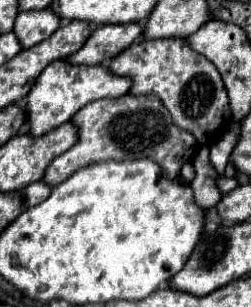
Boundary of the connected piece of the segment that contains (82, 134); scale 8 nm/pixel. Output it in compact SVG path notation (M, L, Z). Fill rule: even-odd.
M120 96L114 100L96 100L92 104L86 104L82 110L74 114L70 120L78 132L78 142L52 160L52 164L44 172L44 182L48 186L58 186L64 182L70 174L74 174L78 168L106 162L106 160L138 160L138 158L150 158L162 168L164 176L174 180L174 174L178 178L182 164L190 162L196 154L196 140L192 134L178 130L170 118L170 112L162 106L162 100L158 96Z

